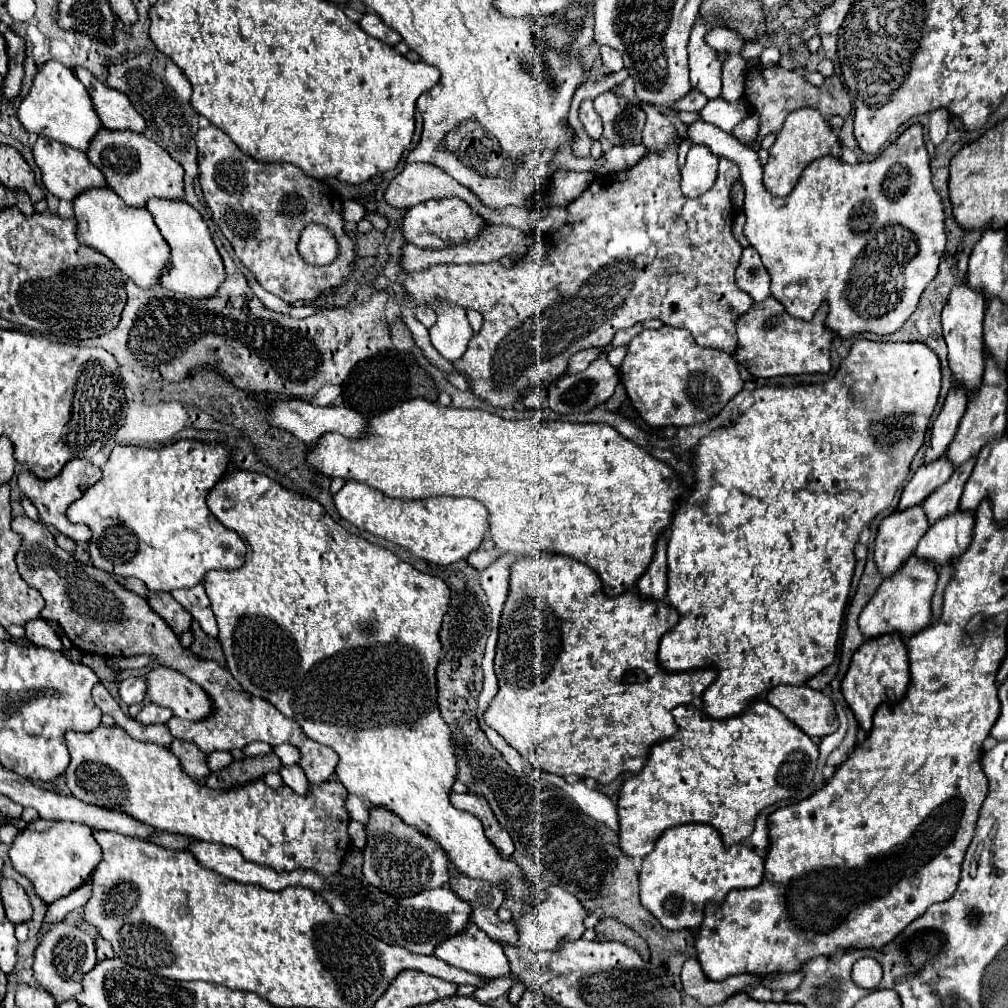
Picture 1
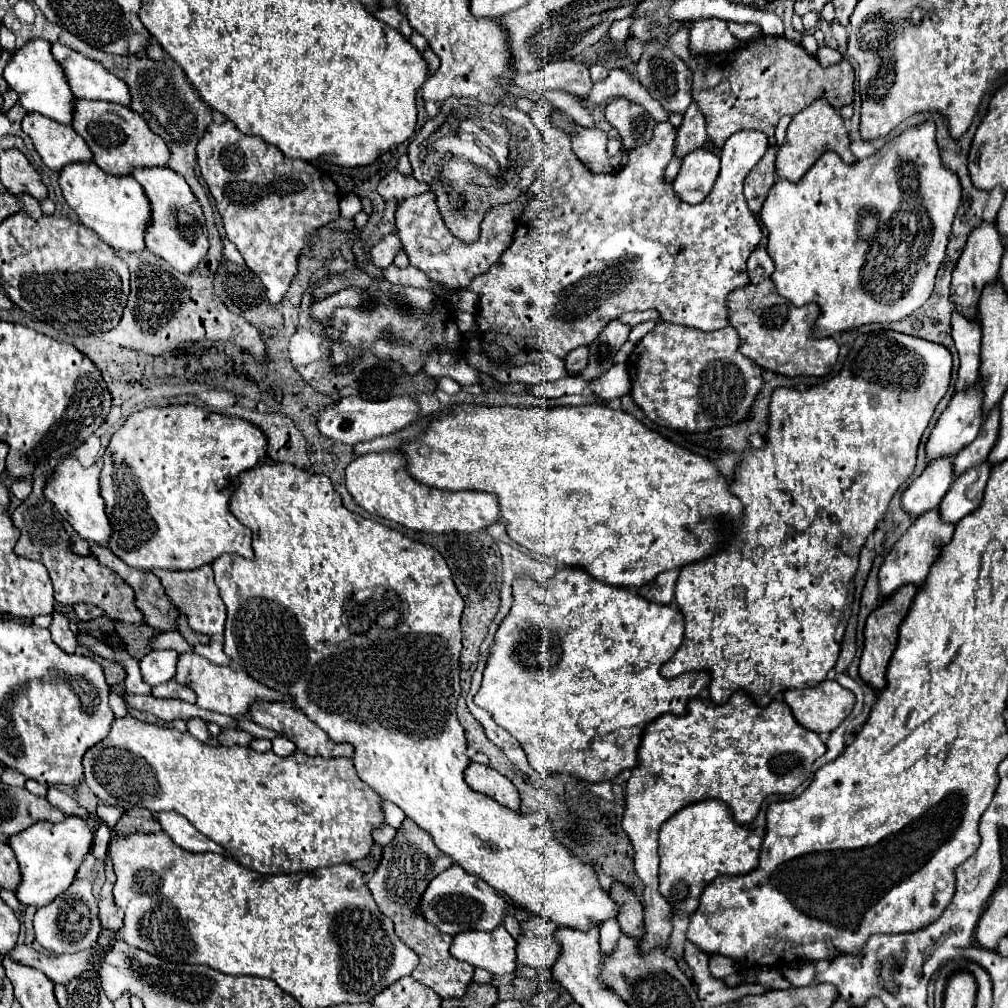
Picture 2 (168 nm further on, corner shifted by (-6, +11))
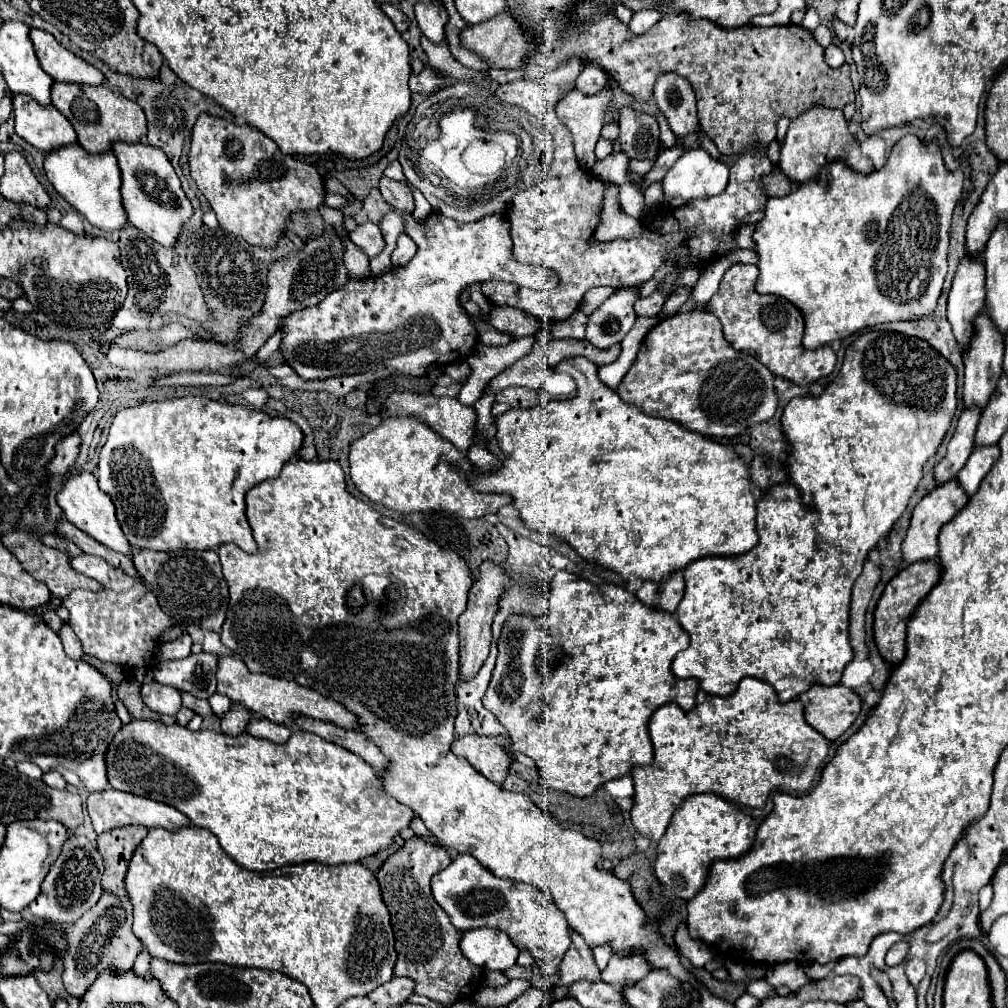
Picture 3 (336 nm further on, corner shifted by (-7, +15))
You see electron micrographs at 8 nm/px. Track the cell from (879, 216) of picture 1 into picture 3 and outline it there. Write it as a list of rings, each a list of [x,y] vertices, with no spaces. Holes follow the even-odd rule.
[[[903,136],[887,164],[881,170],[875,170],[869,176],[861,176],[861,174],[853,174],[853,170],[849,170],[843,162],[833,162],[829,166],[823,168],[819,180],[815,182],[807,182],[807,184],[799,184],[799,188],[783,198],[769,198],[767,208],[763,212],[763,218],[757,222],[755,232],[753,232],[753,242],[755,242],[755,252],[757,252],[757,268],[759,268],[759,278],[755,282],[755,290],[759,294],[777,294],[785,300],[789,300],[791,304],[795,304],[803,318],[805,318],[805,338],[803,338],[803,346],[807,350],[815,350],[823,344],[831,344],[835,340],[843,340],[867,326],[875,326],[875,324],[885,324],[885,322],[909,322],[909,320],[921,320],[929,314],[933,314],[933,310],[937,308],[937,300],[941,296],[941,286],[947,274],[947,246],[949,246],[949,228],[951,228],[951,216],[953,216],[953,208],[957,204],[957,200],[963,194],[963,174],[953,174],[945,168],[943,160],[941,160],[941,152],[937,142],[931,144],[923,144],[917,136]]]

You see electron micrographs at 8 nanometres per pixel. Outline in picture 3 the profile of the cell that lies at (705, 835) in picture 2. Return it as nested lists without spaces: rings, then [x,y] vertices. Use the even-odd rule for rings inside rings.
[[[717,794],[689,796],[671,818],[671,824],[657,844],[653,872],[659,882],[683,900],[691,900],[705,884],[709,862],[737,858],[753,846],[757,824],[733,802]]]

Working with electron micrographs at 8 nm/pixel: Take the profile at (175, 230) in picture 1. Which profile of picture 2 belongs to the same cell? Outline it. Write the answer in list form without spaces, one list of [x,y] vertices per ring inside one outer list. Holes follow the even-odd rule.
[[[142,168],[134,172],[152,204],[152,228],[148,228],[146,248],[166,260],[182,274],[192,274],[208,254],[208,228],[200,202],[192,194],[188,182],[170,168]]]

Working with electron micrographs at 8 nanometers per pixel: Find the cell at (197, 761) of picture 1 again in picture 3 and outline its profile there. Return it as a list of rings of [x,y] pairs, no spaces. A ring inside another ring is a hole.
[[[129,676],[129,680],[123,680],[121,684],[119,684],[119,700],[125,704],[125,708],[129,710],[129,714],[133,716],[133,718],[149,718],[149,720],[159,720],[159,722],[163,722],[163,724],[173,724],[175,722],[175,718],[173,716],[165,716],[165,714],[157,714],[157,712],[153,712],[153,710],[149,710],[145,704],[143,704],[143,700],[141,700],[141,696],[139,696],[139,688],[141,688],[141,684],[137,682],[137,680],[131,680],[133,676]]]

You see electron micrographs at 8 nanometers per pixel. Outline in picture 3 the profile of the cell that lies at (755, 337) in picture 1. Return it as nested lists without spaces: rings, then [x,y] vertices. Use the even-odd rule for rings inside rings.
[[[733,264],[721,278],[719,290],[705,304],[711,314],[715,314],[723,326],[725,340],[735,350],[745,350],[761,364],[765,364],[773,376],[785,378],[793,384],[807,386],[823,376],[829,376],[835,368],[837,356],[829,346],[821,350],[805,350],[801,344],[803,338],[803,314],[785,298],[763,296],[755,292],[757,266],[755,264]]]

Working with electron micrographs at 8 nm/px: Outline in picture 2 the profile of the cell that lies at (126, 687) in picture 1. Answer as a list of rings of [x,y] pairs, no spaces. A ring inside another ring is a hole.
[[[174,650],[148,652],[140,660],[142,680],[152,688],[158,686],[158,684],[168,682],[176,672],[176,660],[178,660],[178,652],[174,652]]]

